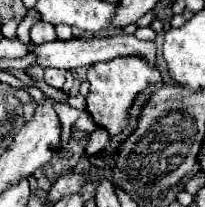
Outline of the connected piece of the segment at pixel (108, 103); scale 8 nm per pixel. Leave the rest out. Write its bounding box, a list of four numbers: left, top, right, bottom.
[86,56,162,136]

